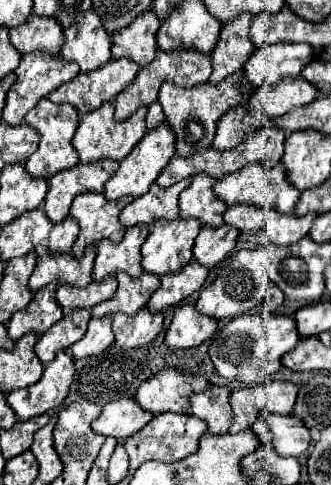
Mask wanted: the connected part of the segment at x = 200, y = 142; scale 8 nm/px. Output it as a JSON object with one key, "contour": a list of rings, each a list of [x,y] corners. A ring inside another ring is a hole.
{"contour":[[[243,69],[229,75],[227,79],[223,79],[223,83],[213,85],[213,83],[203,83],[203,85],[195,85],[195,87],[175,87],[175,83],[167,81],[163,83],[161,91],[159,91],[159,103],[163,105],[163,113],[165,113],[165,121],[171,125],[171,129],[175,131],[177,137],[177,155],[179,157],[187,157],[197,149],[205,149],[213,143],[215,137],[215,127],[221,115],[225,115],[229,109],[233,109],[235,105],[243,103],[249,95],[251,95],[251,83],[247,79],[243,79]]]}

